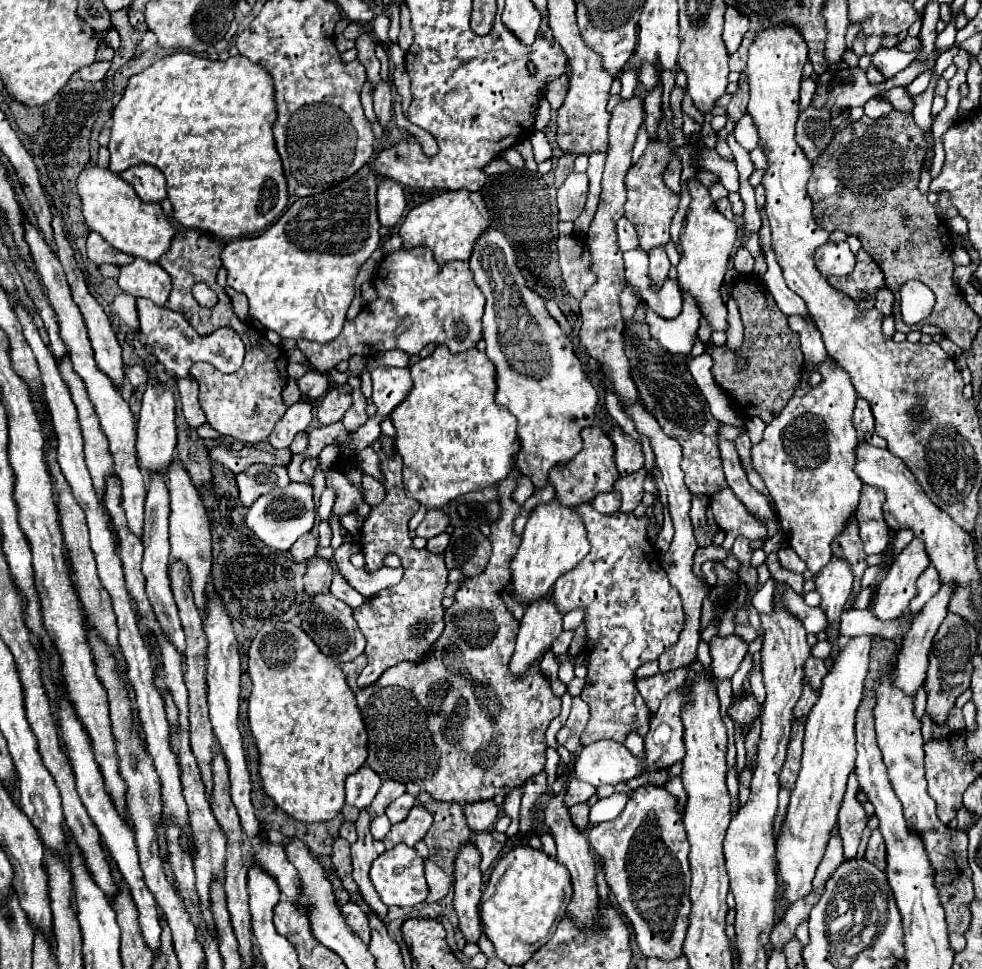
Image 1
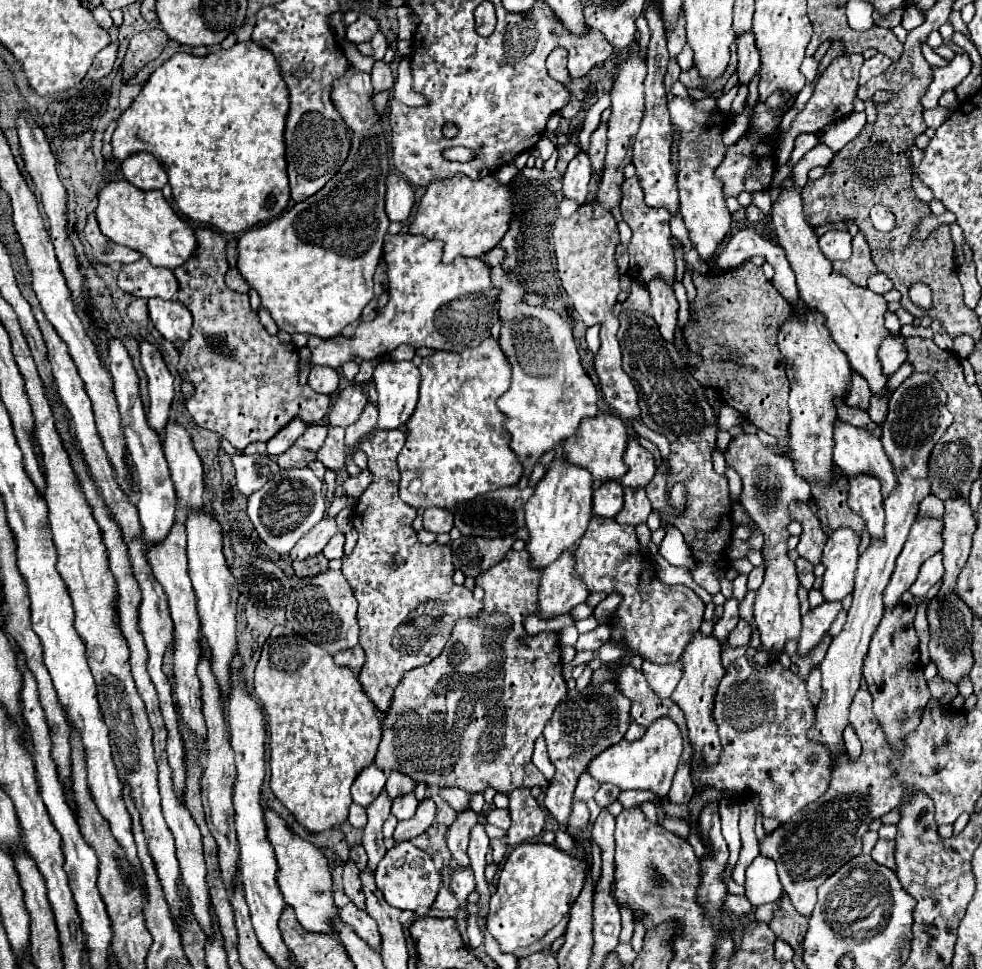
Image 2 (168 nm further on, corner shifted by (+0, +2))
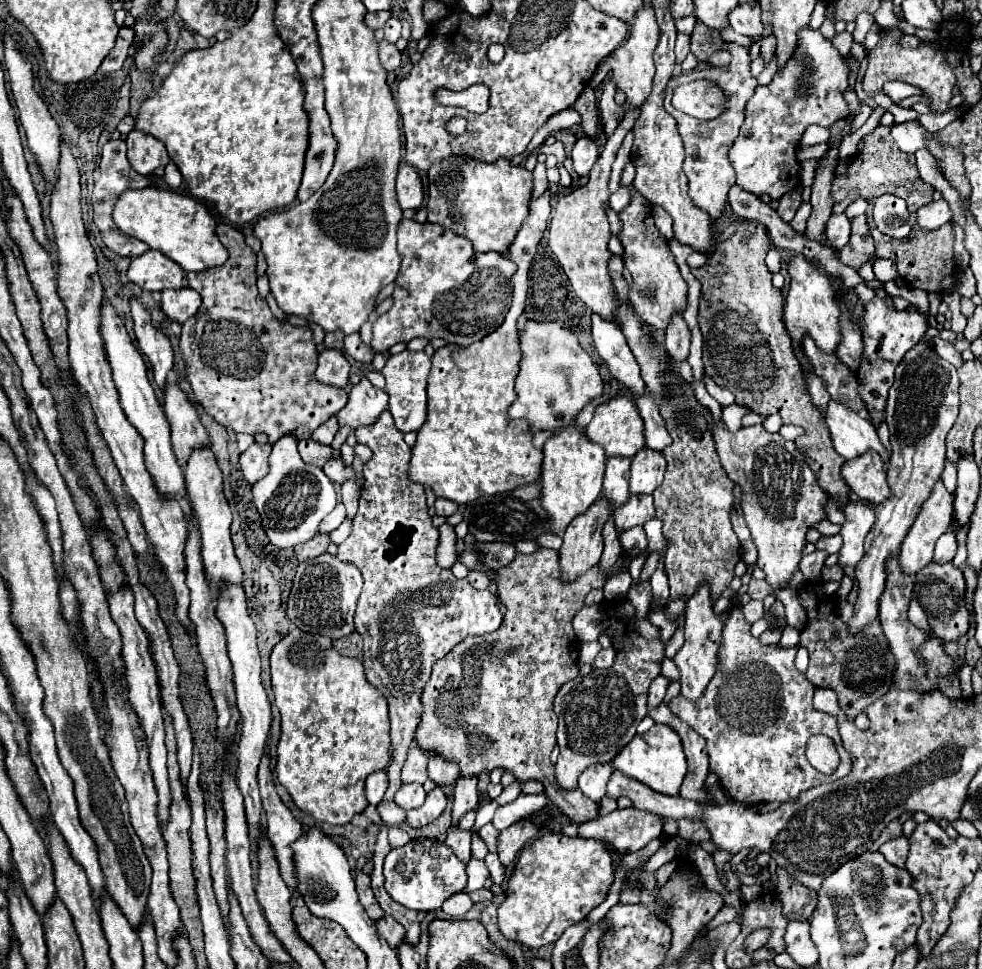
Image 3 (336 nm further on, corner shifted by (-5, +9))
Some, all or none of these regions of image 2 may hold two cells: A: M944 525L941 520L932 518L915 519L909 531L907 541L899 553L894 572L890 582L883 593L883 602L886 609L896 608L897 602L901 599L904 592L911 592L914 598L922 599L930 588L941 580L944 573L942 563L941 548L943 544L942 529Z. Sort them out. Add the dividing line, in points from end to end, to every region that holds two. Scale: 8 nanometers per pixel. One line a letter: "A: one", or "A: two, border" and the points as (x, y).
A: two, border (939, 552), (934, 552), (920, 566), (908, 590)

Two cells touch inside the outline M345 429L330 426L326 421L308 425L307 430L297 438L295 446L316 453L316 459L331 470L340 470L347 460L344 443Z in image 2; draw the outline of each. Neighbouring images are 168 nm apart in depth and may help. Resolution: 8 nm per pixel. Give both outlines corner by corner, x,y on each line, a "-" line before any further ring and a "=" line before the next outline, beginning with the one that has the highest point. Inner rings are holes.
320,421
320,423
308,425
307,430
305,430
300,438
297,438
294,445
317,453
323,441
325,441
327,434
328,423
326,421
=
328,425
328,434
321,448
316,453
316,459
331,470
340,470
347,460
344,443
345,429

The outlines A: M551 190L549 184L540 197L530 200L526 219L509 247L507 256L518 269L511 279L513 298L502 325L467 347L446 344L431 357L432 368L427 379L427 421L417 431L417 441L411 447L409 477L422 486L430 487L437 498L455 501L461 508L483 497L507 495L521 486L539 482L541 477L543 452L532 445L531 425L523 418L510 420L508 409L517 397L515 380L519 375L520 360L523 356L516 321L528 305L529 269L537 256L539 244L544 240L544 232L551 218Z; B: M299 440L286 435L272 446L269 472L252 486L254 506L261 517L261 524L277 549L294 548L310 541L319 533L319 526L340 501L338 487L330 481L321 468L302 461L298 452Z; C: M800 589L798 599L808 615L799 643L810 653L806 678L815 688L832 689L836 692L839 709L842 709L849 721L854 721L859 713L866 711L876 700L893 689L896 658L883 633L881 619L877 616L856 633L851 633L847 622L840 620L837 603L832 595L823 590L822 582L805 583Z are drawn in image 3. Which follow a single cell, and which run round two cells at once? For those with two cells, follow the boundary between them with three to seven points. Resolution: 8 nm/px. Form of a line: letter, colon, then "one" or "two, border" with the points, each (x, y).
A: one
B: one
C: one

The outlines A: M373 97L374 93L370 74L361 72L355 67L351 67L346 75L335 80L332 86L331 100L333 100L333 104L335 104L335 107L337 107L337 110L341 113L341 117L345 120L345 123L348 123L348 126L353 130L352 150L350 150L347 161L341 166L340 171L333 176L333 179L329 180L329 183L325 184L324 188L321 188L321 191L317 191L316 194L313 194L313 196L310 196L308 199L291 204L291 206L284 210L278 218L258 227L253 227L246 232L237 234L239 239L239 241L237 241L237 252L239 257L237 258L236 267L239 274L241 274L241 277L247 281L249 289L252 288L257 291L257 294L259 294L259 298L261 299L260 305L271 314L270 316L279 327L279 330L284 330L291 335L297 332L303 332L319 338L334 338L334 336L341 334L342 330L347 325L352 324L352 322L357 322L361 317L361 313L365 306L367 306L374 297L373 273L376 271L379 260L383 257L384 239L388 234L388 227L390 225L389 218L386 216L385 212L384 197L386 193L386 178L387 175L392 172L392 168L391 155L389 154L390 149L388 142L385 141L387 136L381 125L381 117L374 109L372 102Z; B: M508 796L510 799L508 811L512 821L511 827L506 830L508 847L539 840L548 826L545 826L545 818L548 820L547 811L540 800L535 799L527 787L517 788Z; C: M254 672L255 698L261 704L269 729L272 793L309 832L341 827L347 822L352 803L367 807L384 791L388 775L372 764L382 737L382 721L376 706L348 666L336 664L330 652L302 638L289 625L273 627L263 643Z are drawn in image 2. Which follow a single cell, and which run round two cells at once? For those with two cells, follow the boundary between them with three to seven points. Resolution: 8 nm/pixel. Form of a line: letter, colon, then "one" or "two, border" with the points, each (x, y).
A: one
B: one
C: two, border (371, 764), (367, 765), (350, 785), (349, 793), (353, 802)

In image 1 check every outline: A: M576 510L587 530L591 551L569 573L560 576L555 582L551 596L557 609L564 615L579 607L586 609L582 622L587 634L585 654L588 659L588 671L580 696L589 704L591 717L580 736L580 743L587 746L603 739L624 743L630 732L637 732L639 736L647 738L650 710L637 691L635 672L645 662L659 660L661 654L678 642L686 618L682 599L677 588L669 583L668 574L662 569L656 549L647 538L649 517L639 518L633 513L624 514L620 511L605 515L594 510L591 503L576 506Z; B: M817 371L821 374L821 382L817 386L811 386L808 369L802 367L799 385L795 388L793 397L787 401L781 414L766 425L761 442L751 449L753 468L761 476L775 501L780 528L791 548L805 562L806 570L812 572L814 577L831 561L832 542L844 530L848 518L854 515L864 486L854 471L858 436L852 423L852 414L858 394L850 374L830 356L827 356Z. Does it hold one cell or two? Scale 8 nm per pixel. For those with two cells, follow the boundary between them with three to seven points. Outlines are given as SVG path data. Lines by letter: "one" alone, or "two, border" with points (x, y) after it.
A: one
B: one

